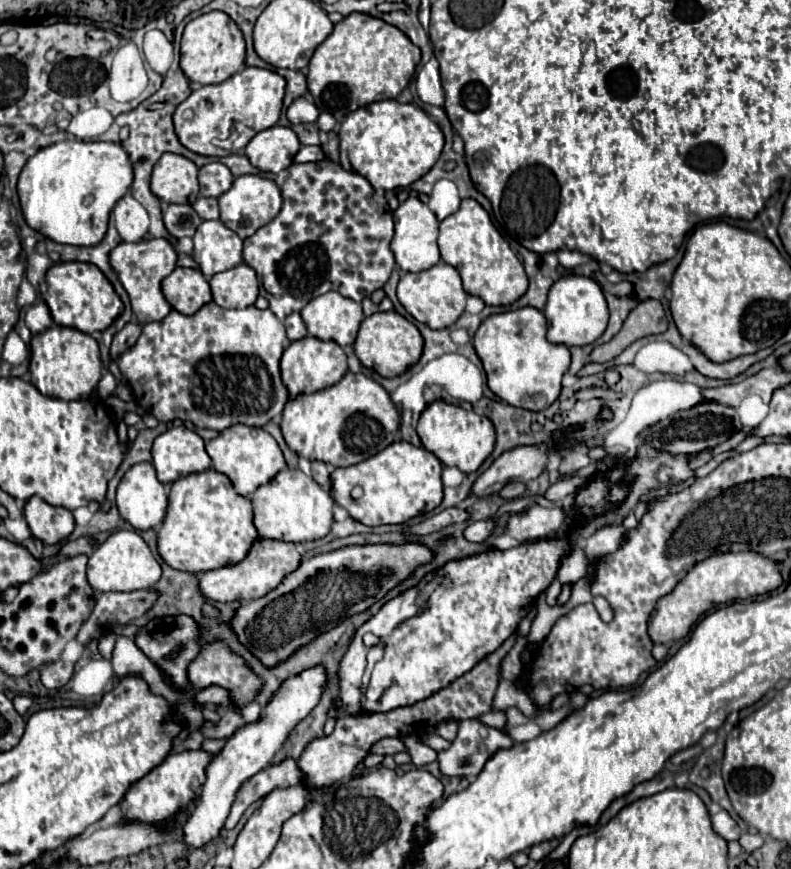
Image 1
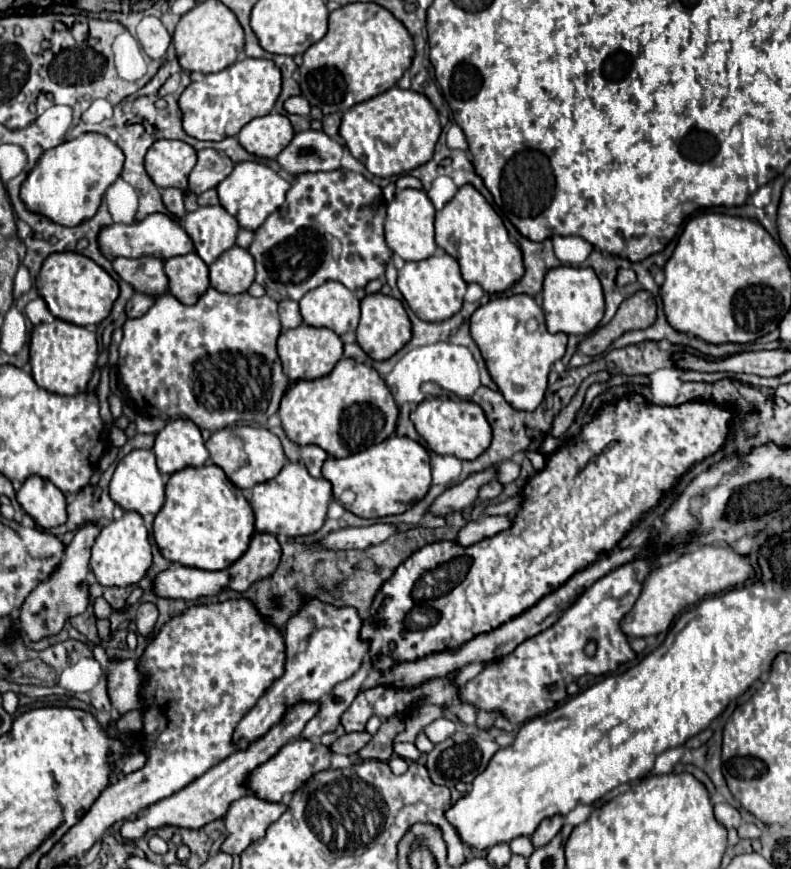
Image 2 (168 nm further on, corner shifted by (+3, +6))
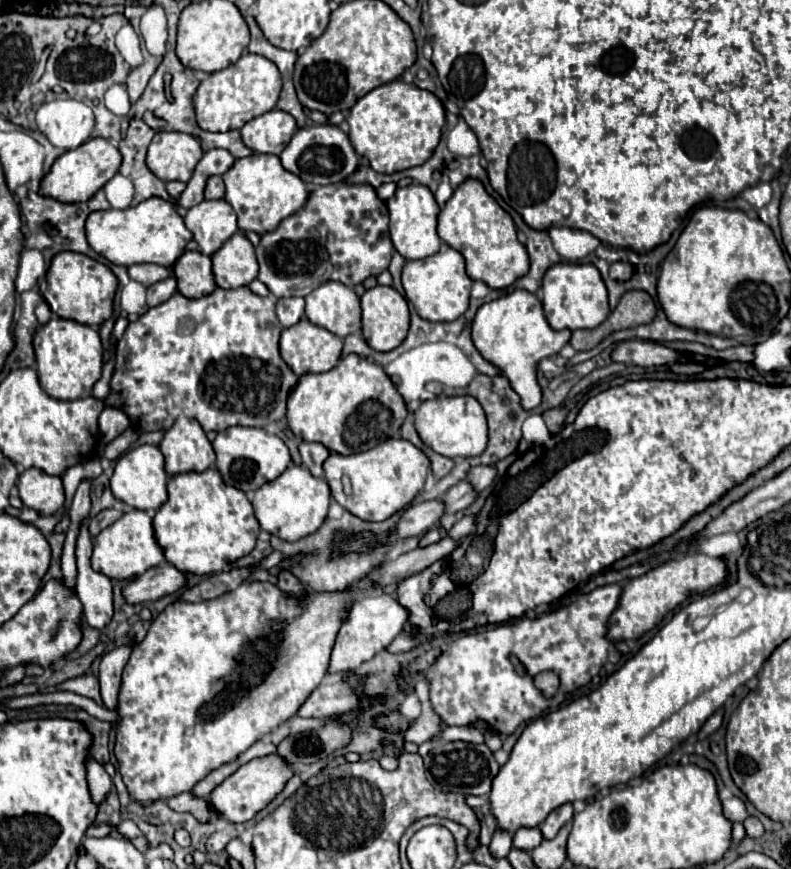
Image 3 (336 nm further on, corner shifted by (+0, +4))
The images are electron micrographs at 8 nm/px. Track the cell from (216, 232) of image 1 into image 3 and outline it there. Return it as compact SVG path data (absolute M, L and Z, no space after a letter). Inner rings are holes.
M204 199L202 203L188 209L184 223L192 231L194 241L200 245L204 255L218 251L238 231L236 213L224 199Z

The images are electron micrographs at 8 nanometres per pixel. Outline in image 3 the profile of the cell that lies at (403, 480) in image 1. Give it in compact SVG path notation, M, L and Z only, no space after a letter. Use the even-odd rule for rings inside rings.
M386 439L382 445L374 449L354 453L354 455L338 455L332 453L324 465L324 477L330 485L332 497L352 515L364 521L384 521L392 517L396 511L404 509L424 487L426 475L430 469L428 457L406 439ZM348 475L352 483L352 493L346 495L342 489L342 477Z

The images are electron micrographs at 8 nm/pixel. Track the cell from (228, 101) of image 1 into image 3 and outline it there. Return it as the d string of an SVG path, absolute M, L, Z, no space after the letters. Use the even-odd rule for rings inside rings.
M244 53L236 63L228 65L222 71L210 73L200 83L194 95L198 125L206 131L242 129L242 125L248 123L250 119L276 107L280 89L282 89L282 81L280 81L278 67L262 55Z

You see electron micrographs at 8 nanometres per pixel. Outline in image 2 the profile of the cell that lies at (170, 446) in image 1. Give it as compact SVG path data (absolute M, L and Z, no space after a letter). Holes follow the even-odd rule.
M189 419L167 421L155 437L153 453L163 475L171 475L185 467L201 467L209 459L199 427Z

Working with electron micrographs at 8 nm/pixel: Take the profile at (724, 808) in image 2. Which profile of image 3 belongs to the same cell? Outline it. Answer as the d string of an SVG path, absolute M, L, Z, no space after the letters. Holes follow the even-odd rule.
M732 797L732 799L726 799L724 803L724 815L730 819L730 821L744 821L748 817L748 811L746 811L746 805L742 799L738 797Z

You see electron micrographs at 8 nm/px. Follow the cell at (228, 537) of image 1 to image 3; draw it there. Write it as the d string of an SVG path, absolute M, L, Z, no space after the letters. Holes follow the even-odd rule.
M218 469L182 473L168 481L168 501L156 511L154 537L170 565L182 573L210 575L248 555L260 533L248 497L222 481Z

